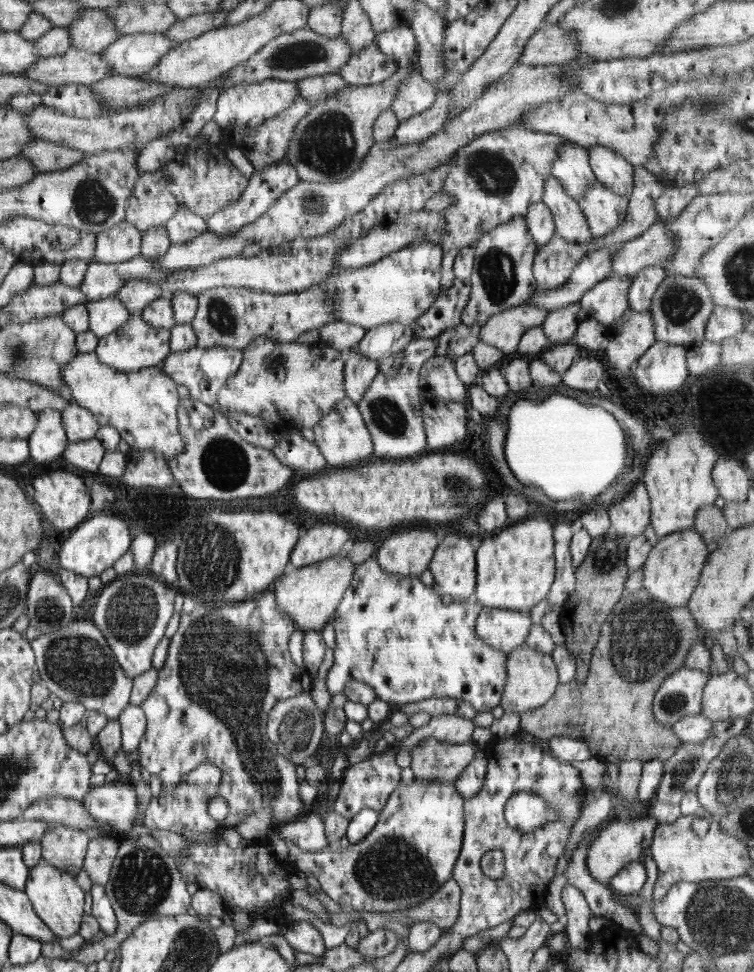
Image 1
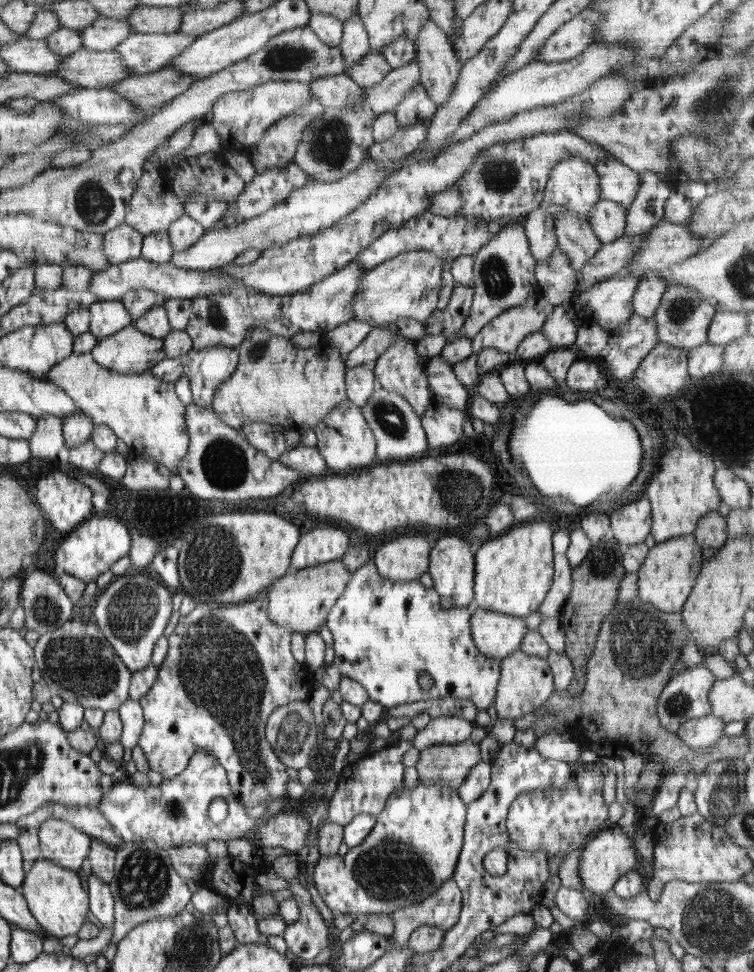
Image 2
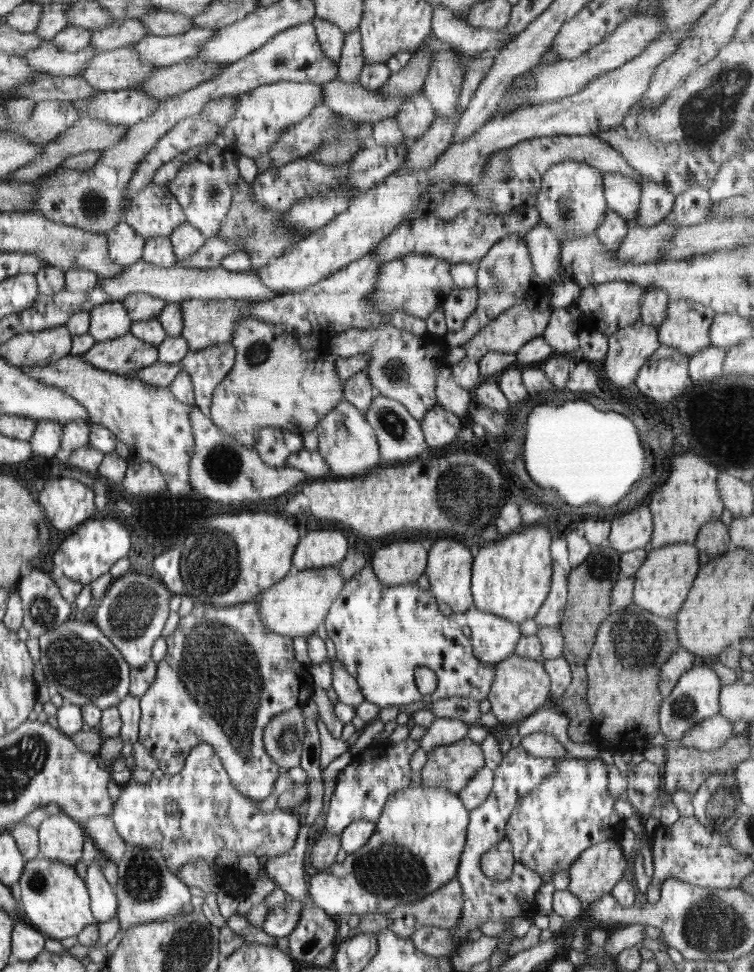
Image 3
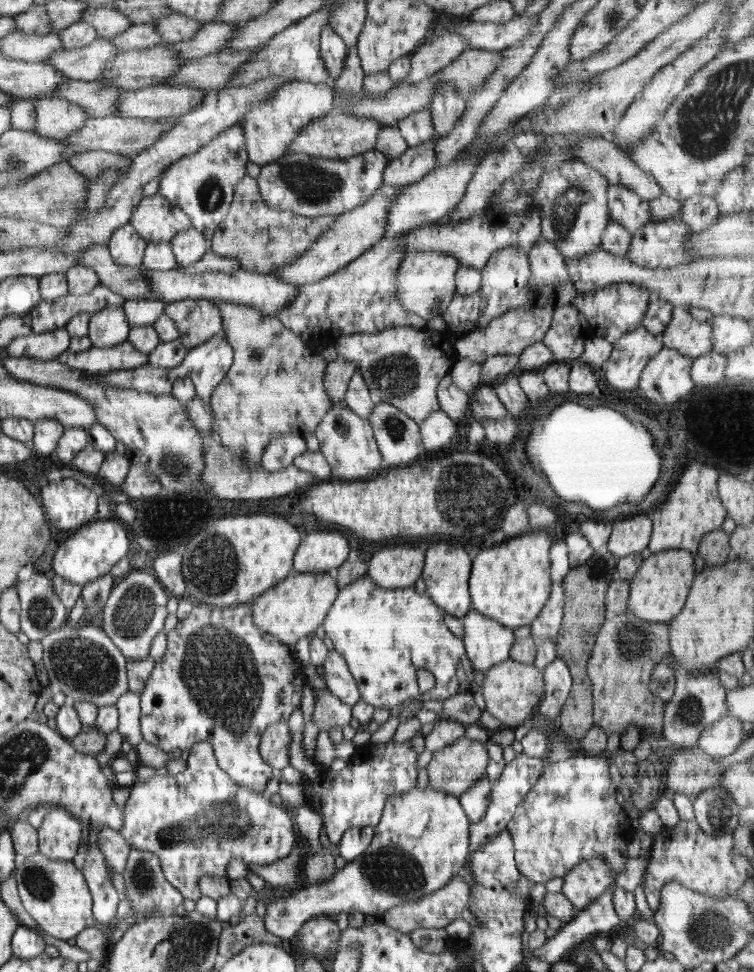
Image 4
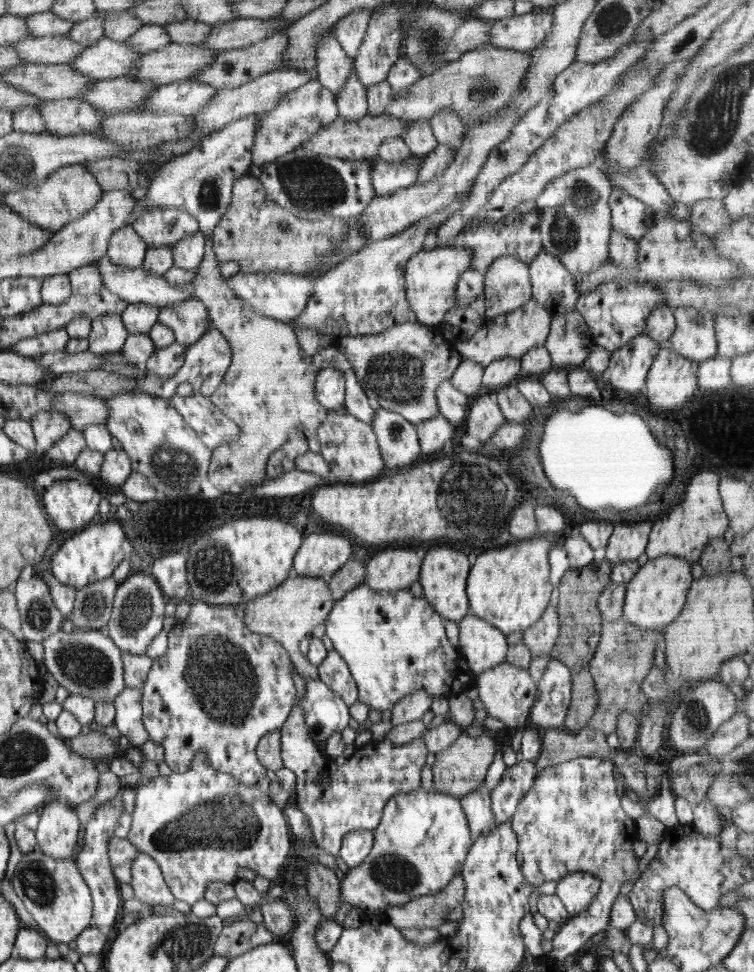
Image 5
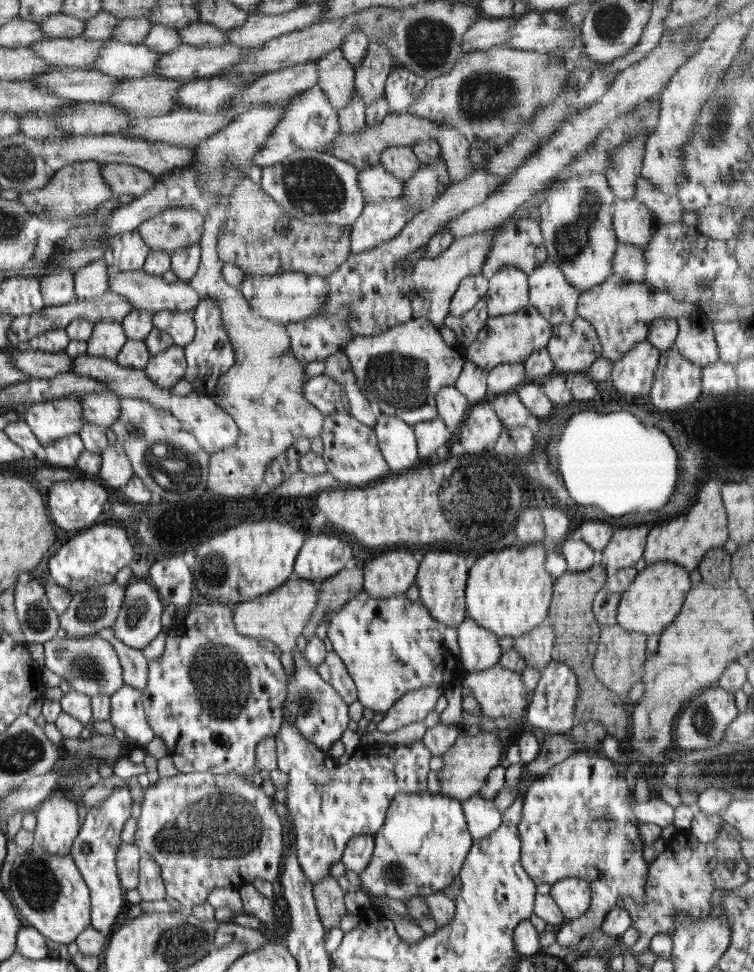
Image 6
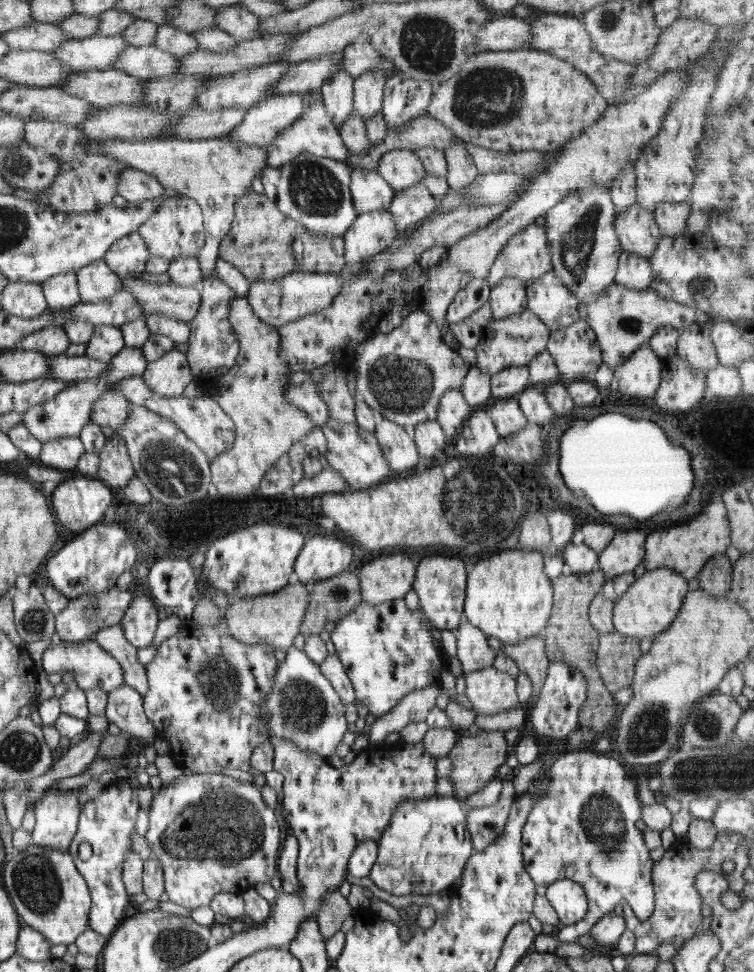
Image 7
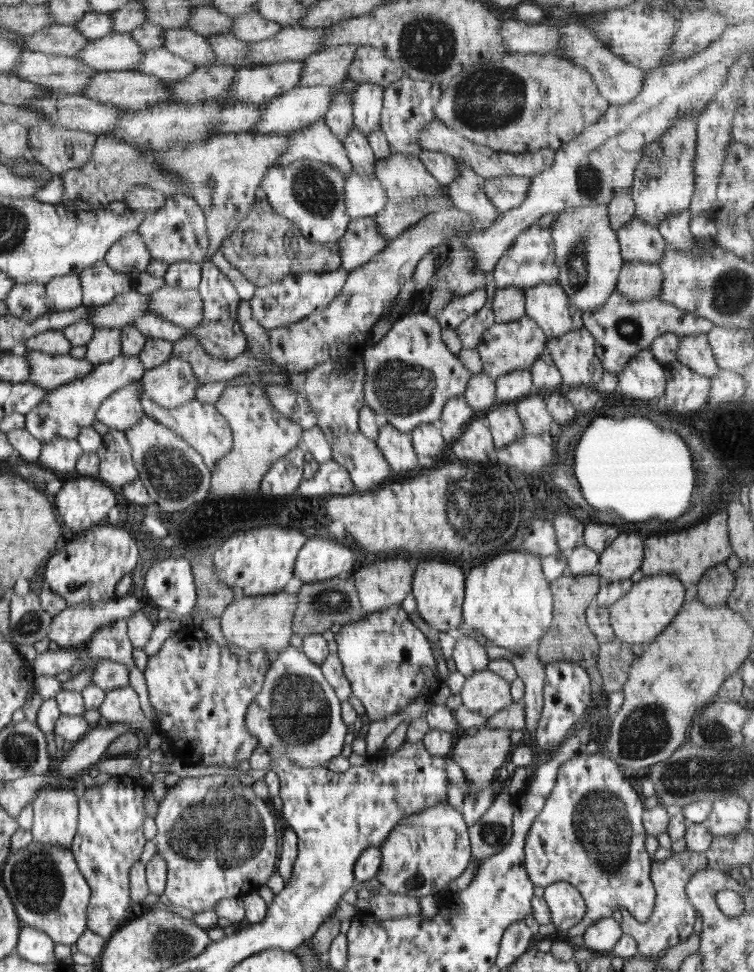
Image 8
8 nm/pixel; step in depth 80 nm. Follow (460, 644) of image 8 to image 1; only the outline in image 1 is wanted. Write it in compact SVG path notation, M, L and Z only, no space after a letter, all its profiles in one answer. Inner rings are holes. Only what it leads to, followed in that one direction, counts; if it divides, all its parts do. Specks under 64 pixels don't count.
M484 607L475 629L486 644L508 654L525 644L532 625L531 613Z

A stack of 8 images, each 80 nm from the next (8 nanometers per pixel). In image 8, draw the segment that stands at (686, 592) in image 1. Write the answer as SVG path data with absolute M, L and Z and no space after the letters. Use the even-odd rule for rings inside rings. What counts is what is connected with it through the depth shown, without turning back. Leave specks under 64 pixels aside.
M661 573L642 577L631 589L609 607L610 625L615 638L632 644L648 645L673 622L684 604L685 586L674 576Z

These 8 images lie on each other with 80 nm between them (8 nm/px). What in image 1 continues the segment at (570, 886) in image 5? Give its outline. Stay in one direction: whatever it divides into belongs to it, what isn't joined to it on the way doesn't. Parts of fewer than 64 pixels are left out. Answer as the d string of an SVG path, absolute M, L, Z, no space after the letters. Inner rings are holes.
M632 816L629 819L617 819L604 825L591 839L590 846L587 850L586 866L590 874L600 882L607 885L624 867L628 867L631 862L638 861L640 854L645 848L651 846L657 820L648 816L638 818Z

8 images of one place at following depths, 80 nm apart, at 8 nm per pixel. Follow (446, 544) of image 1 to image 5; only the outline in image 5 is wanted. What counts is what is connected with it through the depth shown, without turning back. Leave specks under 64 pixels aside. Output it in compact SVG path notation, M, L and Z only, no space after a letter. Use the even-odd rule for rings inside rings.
M434 548L426 552L423 558L418 582L422 586L424 598L445 621L458 624L469 614L470 604L466 587L470 567L466 554L448 548Z

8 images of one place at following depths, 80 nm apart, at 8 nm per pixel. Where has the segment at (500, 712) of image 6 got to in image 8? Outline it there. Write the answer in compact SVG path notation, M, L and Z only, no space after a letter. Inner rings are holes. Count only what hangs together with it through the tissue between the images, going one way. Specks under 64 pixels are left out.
M487 668L467 676L460 690L462 705L488 718L513 702L510 682Z

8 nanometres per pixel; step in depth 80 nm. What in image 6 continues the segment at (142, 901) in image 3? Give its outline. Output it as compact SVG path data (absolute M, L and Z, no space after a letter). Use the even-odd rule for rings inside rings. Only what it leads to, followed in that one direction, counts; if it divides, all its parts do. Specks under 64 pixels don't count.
M146 852L139 860L139 893L143 900L164 900L167 892L159 864Z

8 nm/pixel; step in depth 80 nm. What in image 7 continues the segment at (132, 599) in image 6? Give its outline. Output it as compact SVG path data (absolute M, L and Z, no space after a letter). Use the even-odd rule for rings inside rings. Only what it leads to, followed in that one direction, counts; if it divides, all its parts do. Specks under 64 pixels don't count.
M135 593L120 624L125 637L137 649L150 647L159 622L158 608L150 594Z

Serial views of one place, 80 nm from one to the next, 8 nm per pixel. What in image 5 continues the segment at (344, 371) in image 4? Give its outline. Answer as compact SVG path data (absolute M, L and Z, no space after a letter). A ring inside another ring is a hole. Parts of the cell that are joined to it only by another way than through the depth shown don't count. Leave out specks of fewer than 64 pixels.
M334 367L317 372L314 383L316 400L327 410L336 410L345 402L345 378Z

